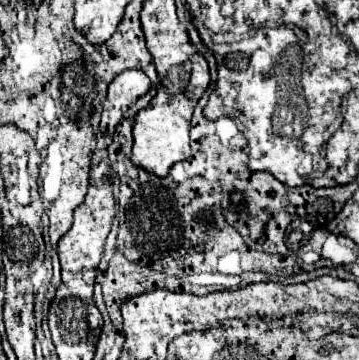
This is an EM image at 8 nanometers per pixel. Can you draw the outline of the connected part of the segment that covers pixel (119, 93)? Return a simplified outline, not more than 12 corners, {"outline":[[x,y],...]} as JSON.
{"outline":[[125,70],[109,84],[101,134],[111,136],[123,112],[147,94],[143,70]]}

